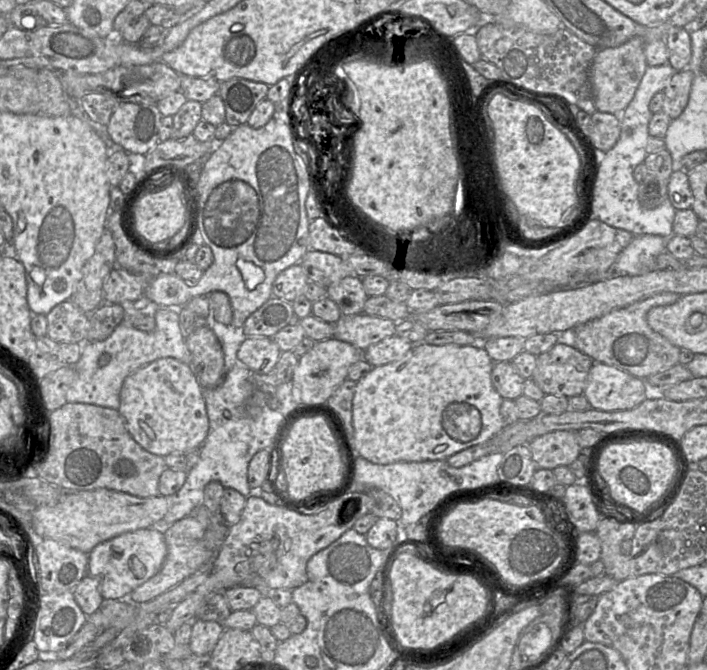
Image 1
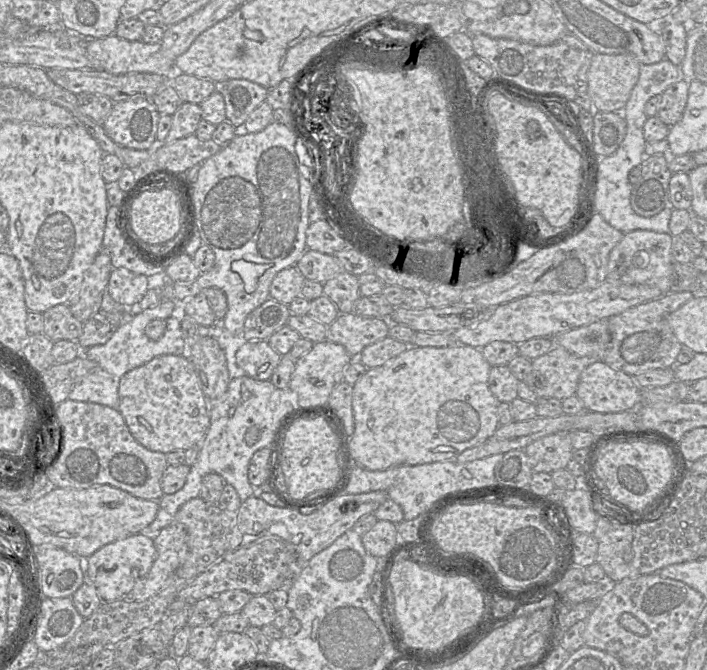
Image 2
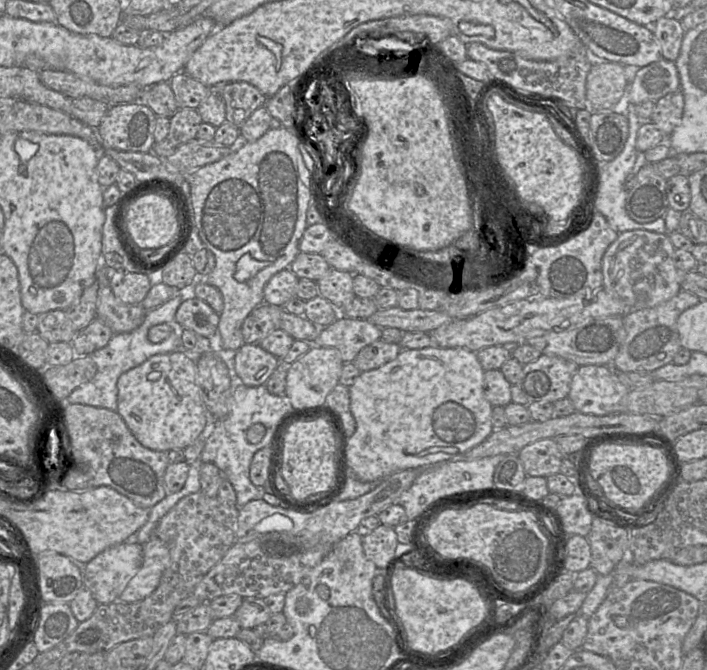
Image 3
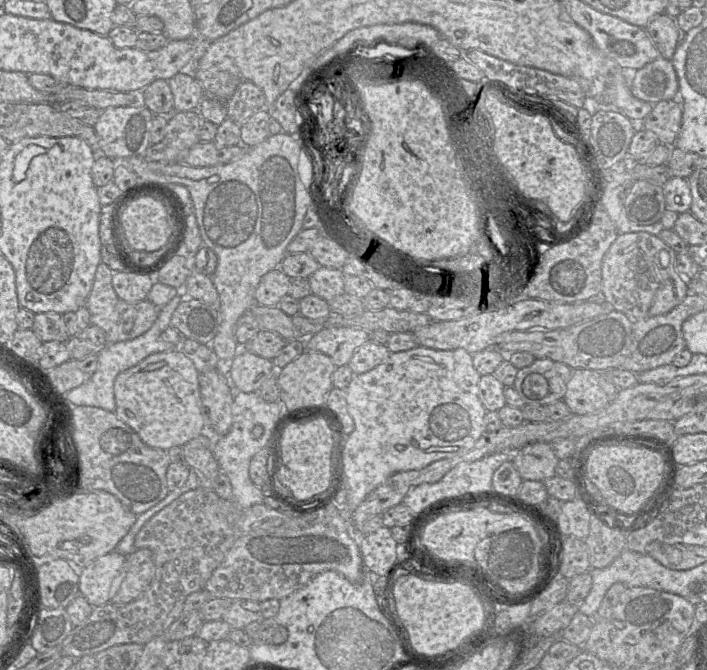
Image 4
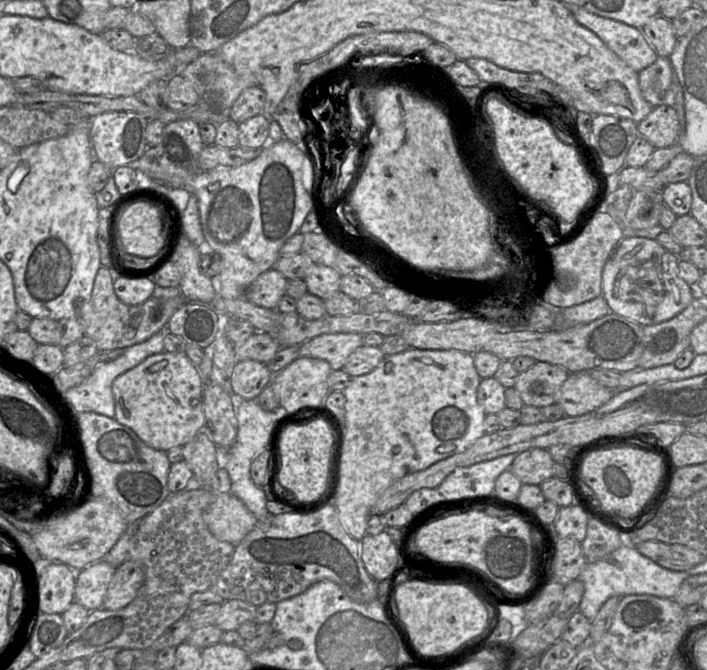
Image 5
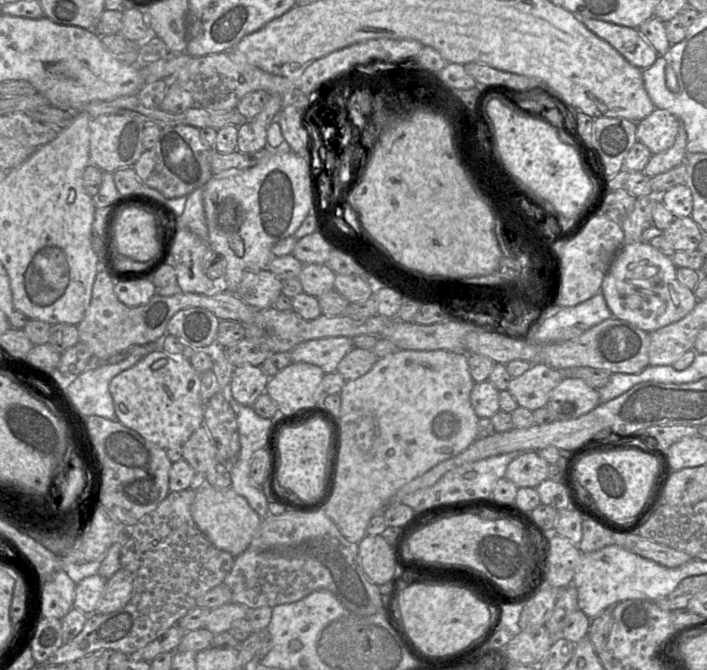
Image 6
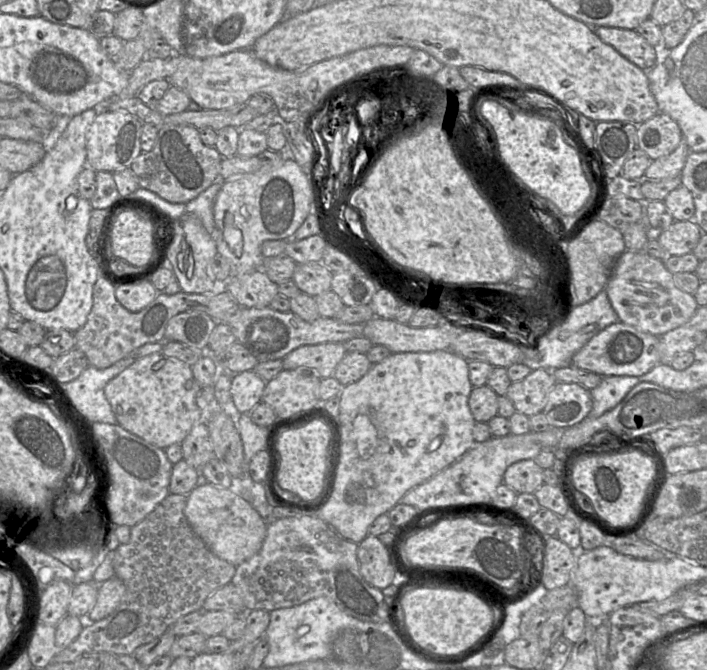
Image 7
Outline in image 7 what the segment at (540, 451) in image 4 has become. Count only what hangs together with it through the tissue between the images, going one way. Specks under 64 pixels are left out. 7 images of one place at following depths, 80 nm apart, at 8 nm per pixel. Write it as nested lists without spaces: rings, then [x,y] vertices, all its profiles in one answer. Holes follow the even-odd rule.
[[[534,459],[511,464],[504,473],[503,483],[516,493],[534,493],[543,482],[543,469]]]

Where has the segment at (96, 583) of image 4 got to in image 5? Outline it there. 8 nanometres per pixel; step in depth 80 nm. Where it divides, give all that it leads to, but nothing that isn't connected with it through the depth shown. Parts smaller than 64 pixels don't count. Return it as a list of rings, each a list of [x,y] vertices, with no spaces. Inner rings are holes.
[[[104,561],[83,568],[75,582],[74,601],[89,611],[102,608],[108,585],[115,571],[116,568]]]

